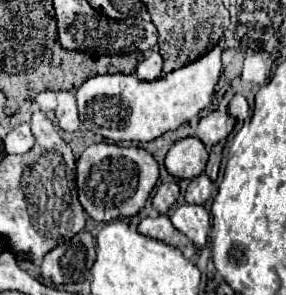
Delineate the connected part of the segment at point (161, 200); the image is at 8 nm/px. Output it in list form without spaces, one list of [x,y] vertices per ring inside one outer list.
[[[175,181],[161,183],[157,193],[153,195],[153,207],[159,213],[169,213],[169,209],[177,203],[177,199],[179,199],[179,185]]]

